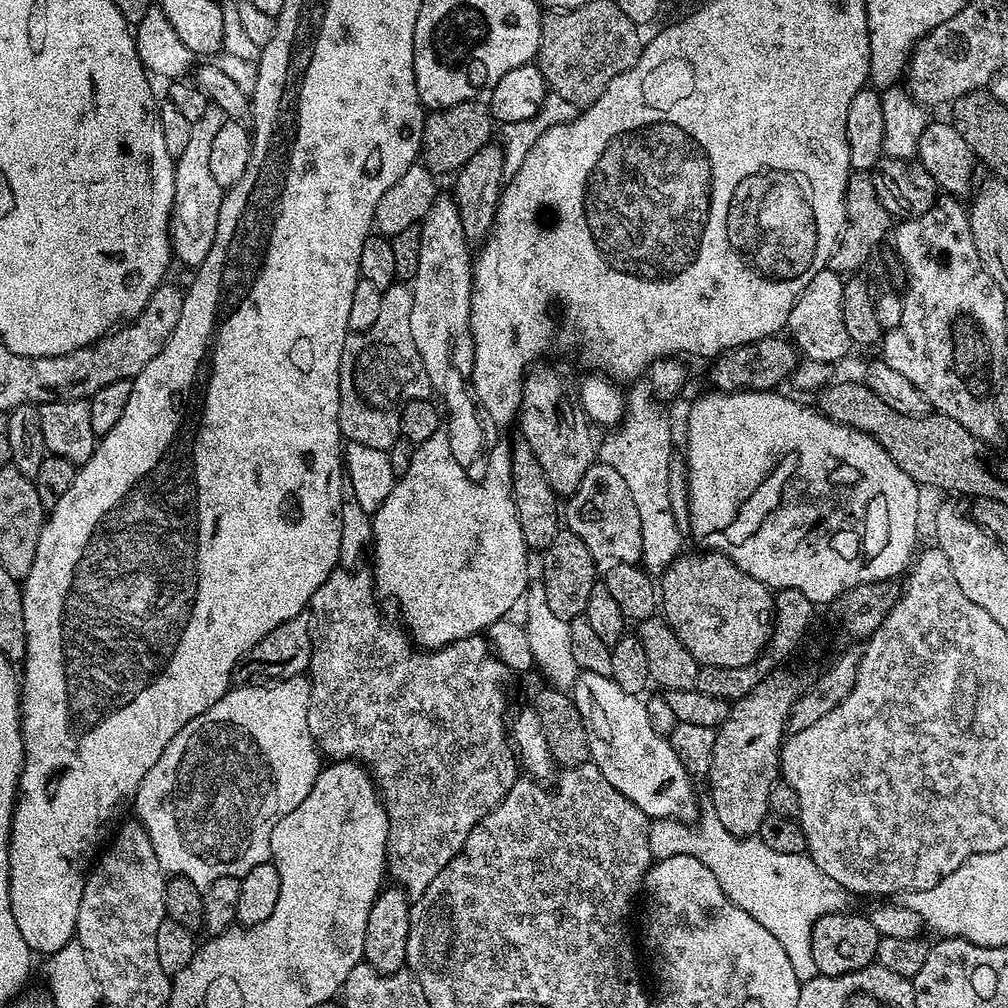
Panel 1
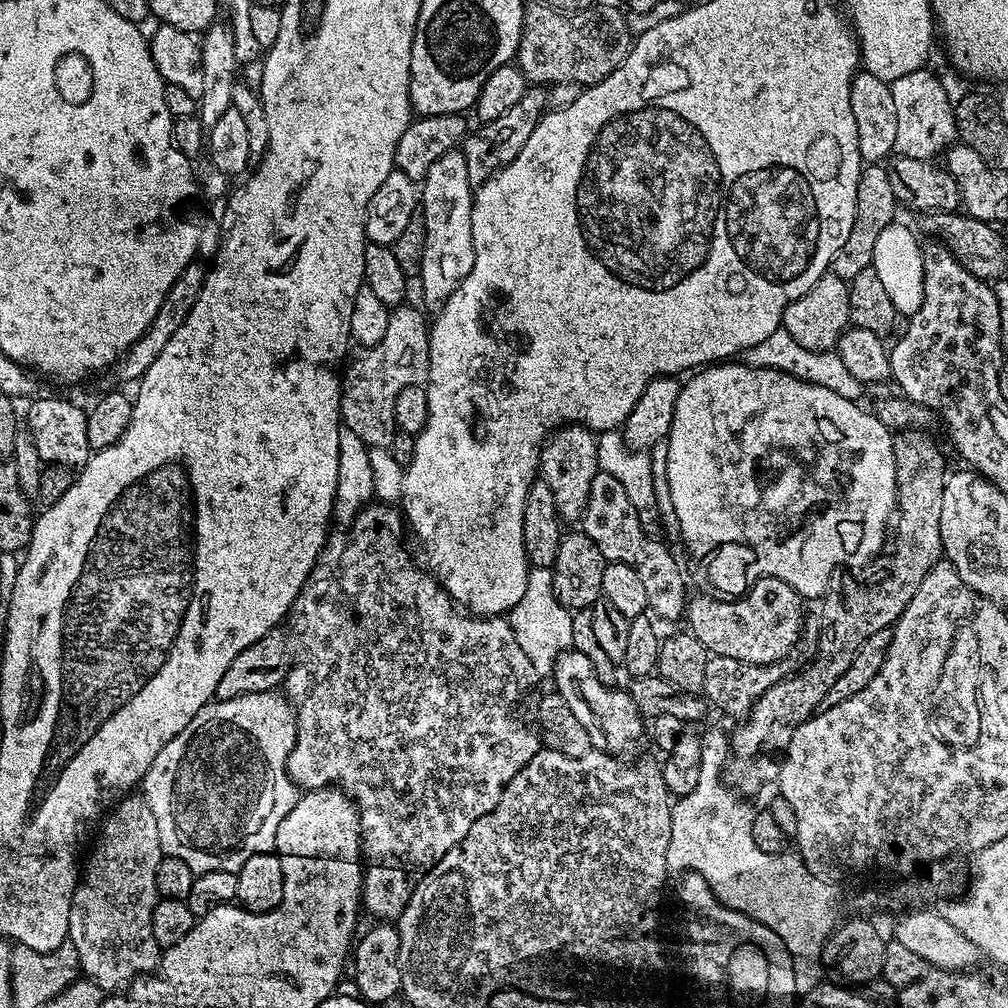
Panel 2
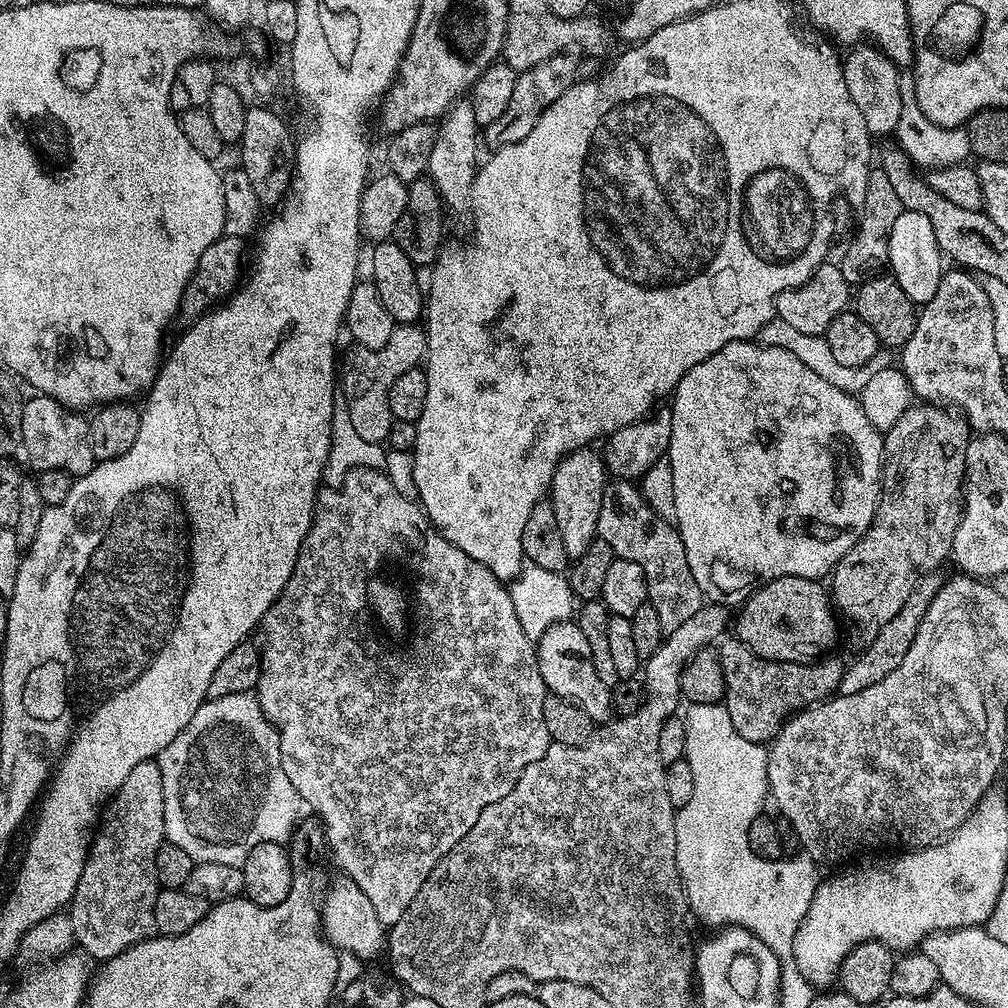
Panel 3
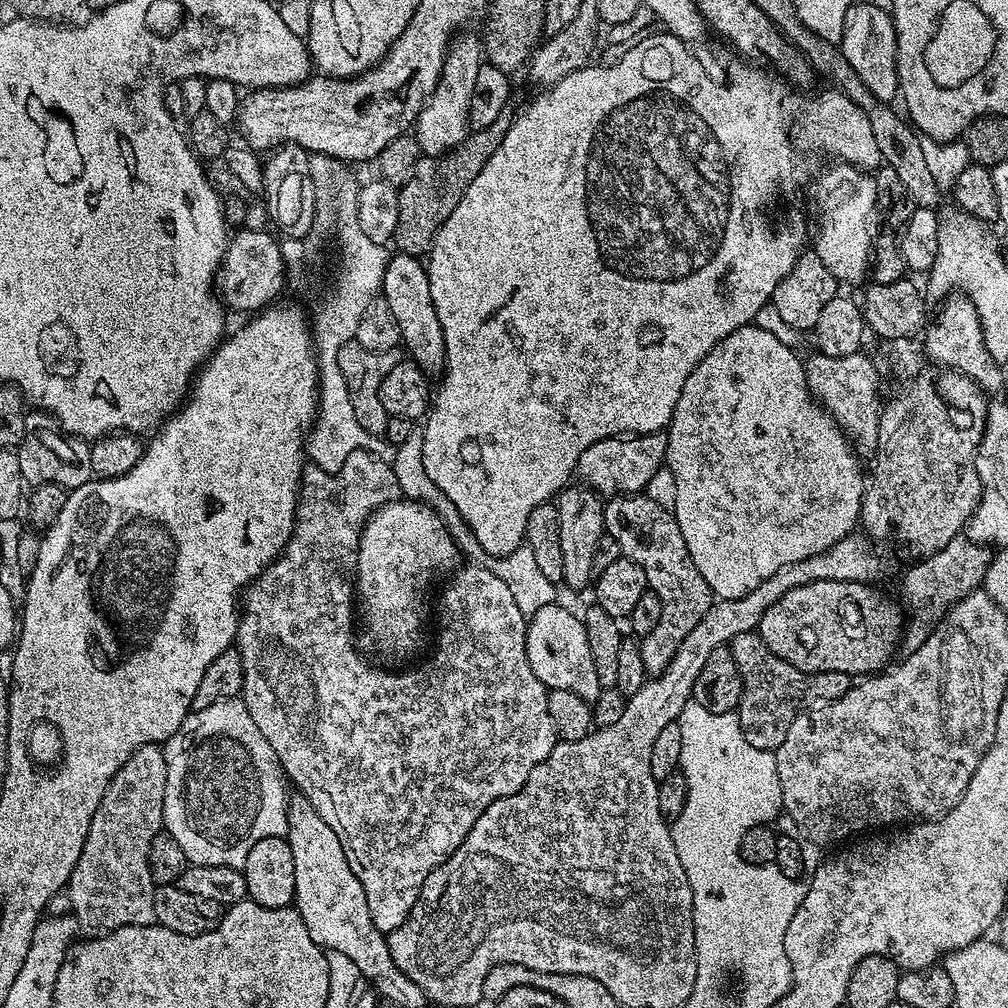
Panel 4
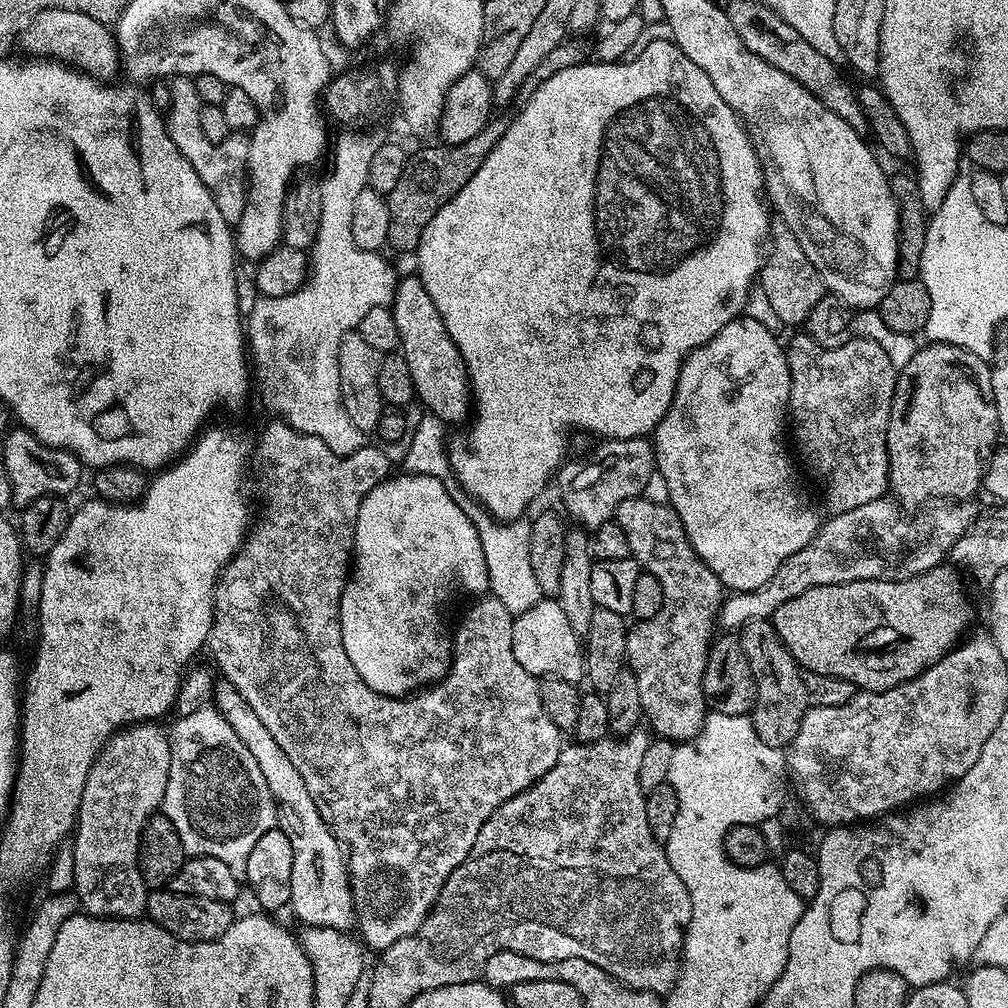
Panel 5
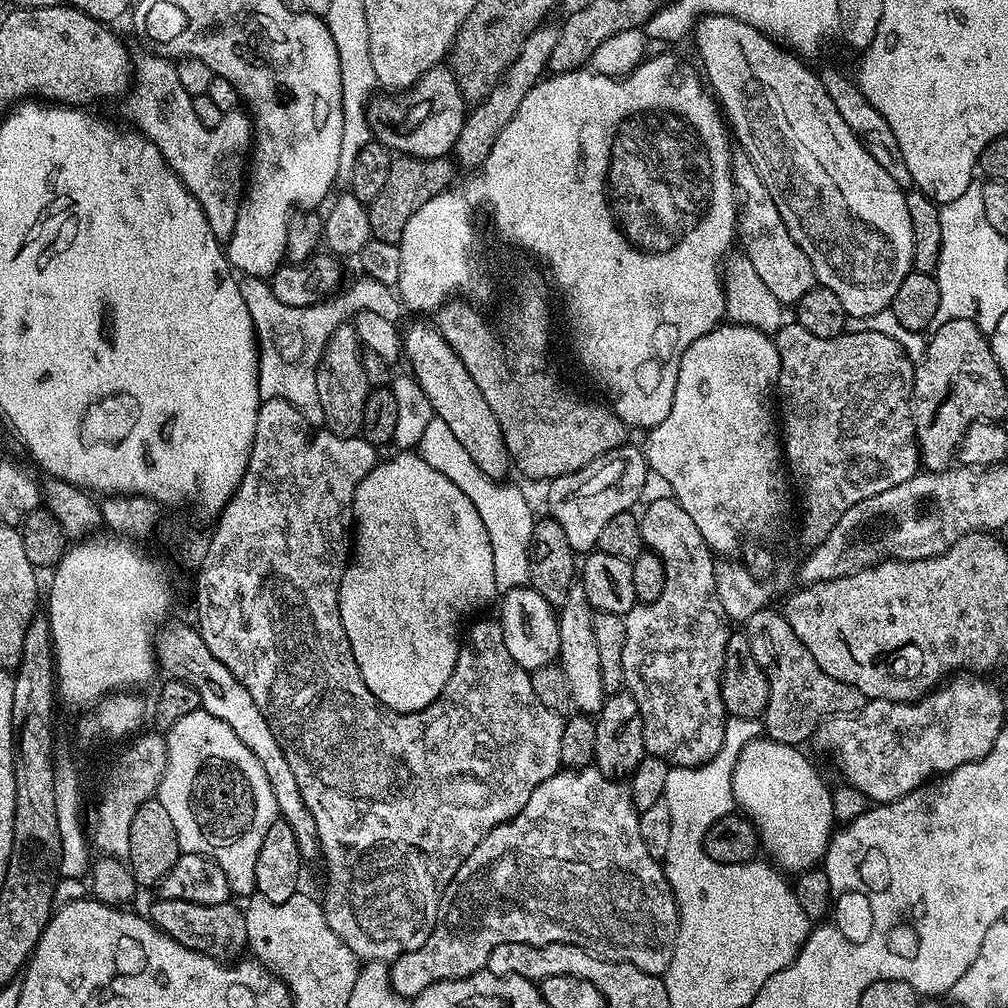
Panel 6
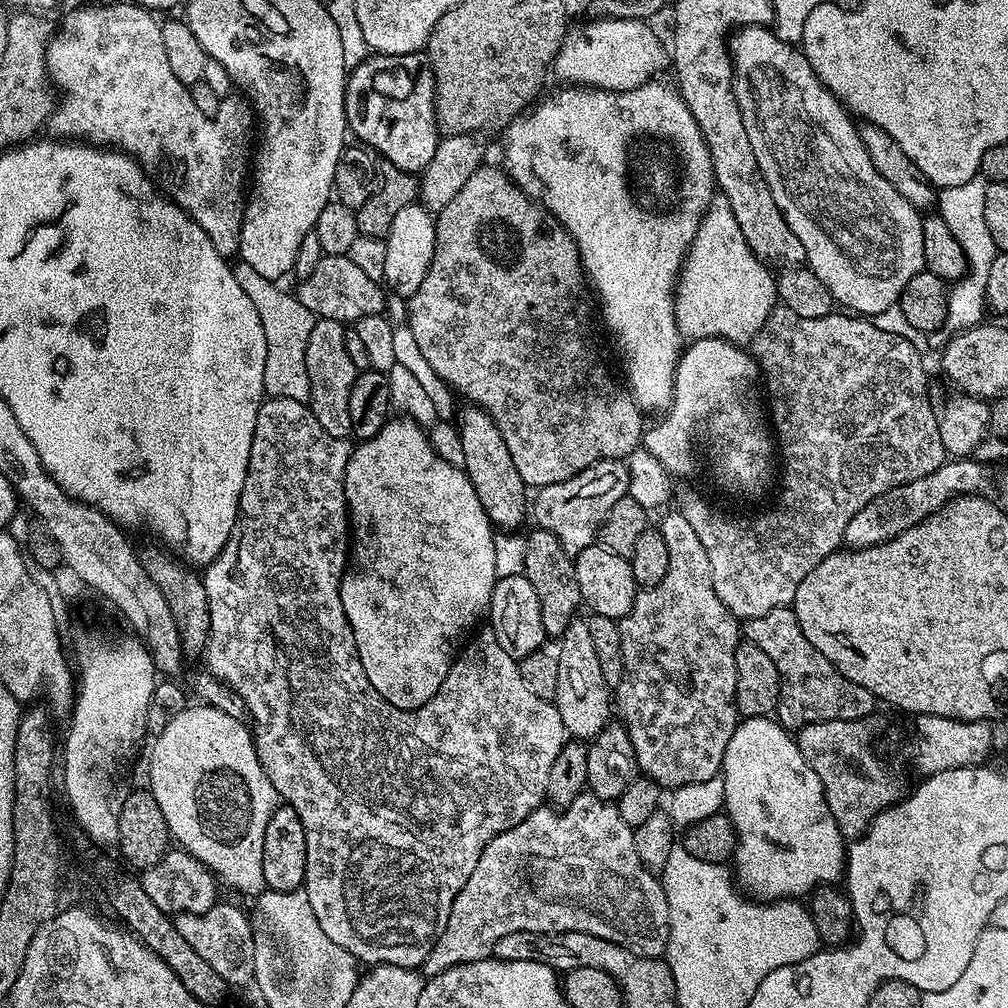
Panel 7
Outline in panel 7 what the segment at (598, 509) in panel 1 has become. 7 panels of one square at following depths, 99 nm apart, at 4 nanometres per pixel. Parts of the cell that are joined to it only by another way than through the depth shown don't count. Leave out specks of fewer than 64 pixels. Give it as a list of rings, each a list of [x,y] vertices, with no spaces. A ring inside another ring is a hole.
[[[672,510],[672,513],[664,521],[659,521],[658,527],[662,538],[666,538],[666,550],[670,554],[670,567],[666,570],[666,578],[662,578],[662,582],[658,582],[658,586],[637,591],[634,606],[618,622],[622,634],[624,673],[622,682],[614,690],[614,708],[617,713],[620,711],[619,719],[622,721],[624,729],[630,734],[630,742],[634,742],[639,771],[649,780],[655,780],[660,787],[675,790],[682,785],[692,785],[694,782],[710,782],[721,775],[726,746],[738,723],[734,658],[736,657],[736,648],[742,642],[742,624],[730,609],[722,606],[722,598],[718,598],[718,594],[714,594],[710,578],[710,558],[706,558],[706,546],[702,546],[698,534],[694,534],[690,522],[686,522],[684,515],[679,510]]]

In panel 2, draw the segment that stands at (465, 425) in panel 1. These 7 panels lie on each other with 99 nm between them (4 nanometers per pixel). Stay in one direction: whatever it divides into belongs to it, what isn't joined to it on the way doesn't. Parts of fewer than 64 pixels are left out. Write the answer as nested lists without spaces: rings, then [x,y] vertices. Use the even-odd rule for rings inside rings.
[[[463,151],[442,154],[422,181],[422,215],[424,218],[424,256],[420,260],[418,281],[424,287],[424,300],[433,306],[444,304],[448,295],[474,266],[472,241],[472,198],[474,185],[466,170]]]

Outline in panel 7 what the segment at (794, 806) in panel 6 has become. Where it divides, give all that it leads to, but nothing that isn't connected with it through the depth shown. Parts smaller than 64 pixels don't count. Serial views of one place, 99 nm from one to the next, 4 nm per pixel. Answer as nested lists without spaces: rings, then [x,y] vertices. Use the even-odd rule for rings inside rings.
[[[746,716],[737,723],[734,734],[726,746],[724,767],[722,769],[724,782],[723,811],[732,819],[736,831],[736,855],[734,857],[734,876],[739,887],[749,897],[761,902],[770,900],[786,900],[789,898],[804,898],[822,884],[836,884],[846,872],[846,838],[838,830],[838,822],[834,822],[834,814],[830,814],[830,806],[826,802],[826,794],[818,774],[802,758],[802,750],[798,750],[793,733],[780,725],[779,720],[772,716]]]

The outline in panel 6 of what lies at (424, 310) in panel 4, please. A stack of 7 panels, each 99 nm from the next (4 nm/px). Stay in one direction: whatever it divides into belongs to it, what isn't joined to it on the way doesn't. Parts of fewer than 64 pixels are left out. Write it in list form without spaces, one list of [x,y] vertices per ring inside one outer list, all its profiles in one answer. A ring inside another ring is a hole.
[[[435,323],[412,324],[402,332],[402,356],[412,363],[412,372],[416,375],[416,384],[435,416],[442,418],[446,426],[458,437],[458,442],[466,446],[470,458],[474,458],[478,470],[482,470],[491,480],[500,482],[510,472],[508,448],[502,438],[502,430],[498,426],[498,418],[494,418],[494,410],[490,410],[486,398],[482,398],[482,390],[470,378],[470,370],[462,366],[462,358],[454,354],[450,342],[442,338]]]

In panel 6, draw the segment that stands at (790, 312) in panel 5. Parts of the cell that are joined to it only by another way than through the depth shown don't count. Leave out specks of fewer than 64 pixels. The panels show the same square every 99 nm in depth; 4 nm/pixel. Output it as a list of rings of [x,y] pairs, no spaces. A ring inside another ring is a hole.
[[[743,150],[732,153],[732,181],[738,197],[738,219],[736,231],[738,244],[742,247],[743,255],[747,256],[750,266],[762,278],[763,284],[785,306],[794,306],[812,288],[817,287],[818,281],[814,274],[814,266],[810,258],[790,238],[790,230],[786,230],[786,222],[782,222],[782,214],[778,214],[778,206],[774,206],[774,198],[770,198],[770,190],[766,190],[766,182],[762,182],[762,174],[750,162]]]

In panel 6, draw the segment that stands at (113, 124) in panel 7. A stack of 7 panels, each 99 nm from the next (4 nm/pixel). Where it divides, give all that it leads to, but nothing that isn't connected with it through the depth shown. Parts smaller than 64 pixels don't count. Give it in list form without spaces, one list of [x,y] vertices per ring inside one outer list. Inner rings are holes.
[[[147,55],[141,60],[137,59],[134,64],[134,83],[130,88],[132,97],[128,100],[128,116],[133,121],[129,121],[137,132],[141,132],[147,140],[154,142],[154,146],[158,146],[162,158],[166,158],[166,162],[174,170],[174,174],[178,174],[186,190],[190,190],[190,194],[198,198],[198,206],[202,206],[212,233],[221,242],[227,242],[234,234],[240,202],[246,189],[246,165],[249,163],[250,149],[253,146],[252,121],[243,111],[237,110],[225,114],[222,122],[218,122],[218,126],[202,126],[202,122],[198,122],[198,114],[194,114],[193,96],[186,94],[182,82],[178,82],[175,63],[162,56]]]

